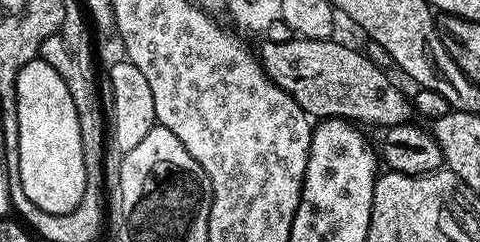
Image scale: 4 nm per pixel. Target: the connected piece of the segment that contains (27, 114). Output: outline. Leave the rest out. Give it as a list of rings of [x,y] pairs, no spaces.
[[[35,60],[27,63],[19,71],[17,80],[17,106],[19,107],[19,179],[23,179],[23,192],[35,207],[51,215],[67,215],[79,207],[83,195],[87,192],[87,154],[79,131],[79,115],[67,83],[51,67],[51,63]]]

